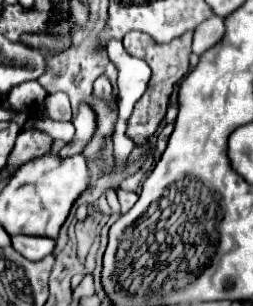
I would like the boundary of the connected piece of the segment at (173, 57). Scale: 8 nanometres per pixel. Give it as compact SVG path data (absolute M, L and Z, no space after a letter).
M131 31L124 37L124 49L128 55L144 59L150 67L152 67L152 79L148 83L146 93L142 95L142 99L136 101L134 111L128 119L128 129L126 135L138 145L138 147L146 147L148 139L152 135L156 135L162 119L166 117L166 107L168 107L168 99L174 91L174 85L178 81L182 81L188 73L190 73L190 53L192 53L192 31L184 33L178 39L172 40L168 45L160 45L154 39L150 39L146 33Z

